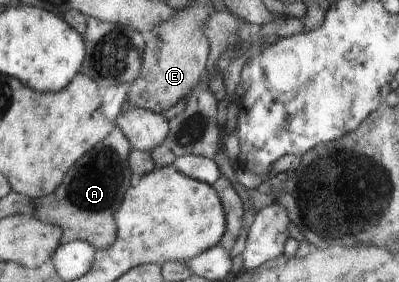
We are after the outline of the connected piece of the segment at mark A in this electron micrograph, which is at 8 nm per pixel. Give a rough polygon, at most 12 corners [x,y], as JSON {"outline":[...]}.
{"outline":[[118,127],[36,198],[36,218],[64,244],[115,245],[134,183]]}

